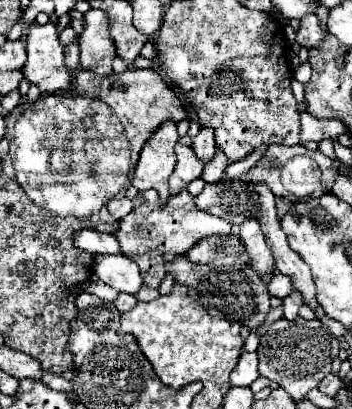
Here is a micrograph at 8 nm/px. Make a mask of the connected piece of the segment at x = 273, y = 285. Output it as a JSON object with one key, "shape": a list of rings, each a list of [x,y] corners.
{"shape":[[[276,272],[272,282],[268,284],[268,294],[270,296],[278,296],[278,298],[286,298],[290,292],[294,292],[294,284],[292,278],[288,278],[282,272]]]}

